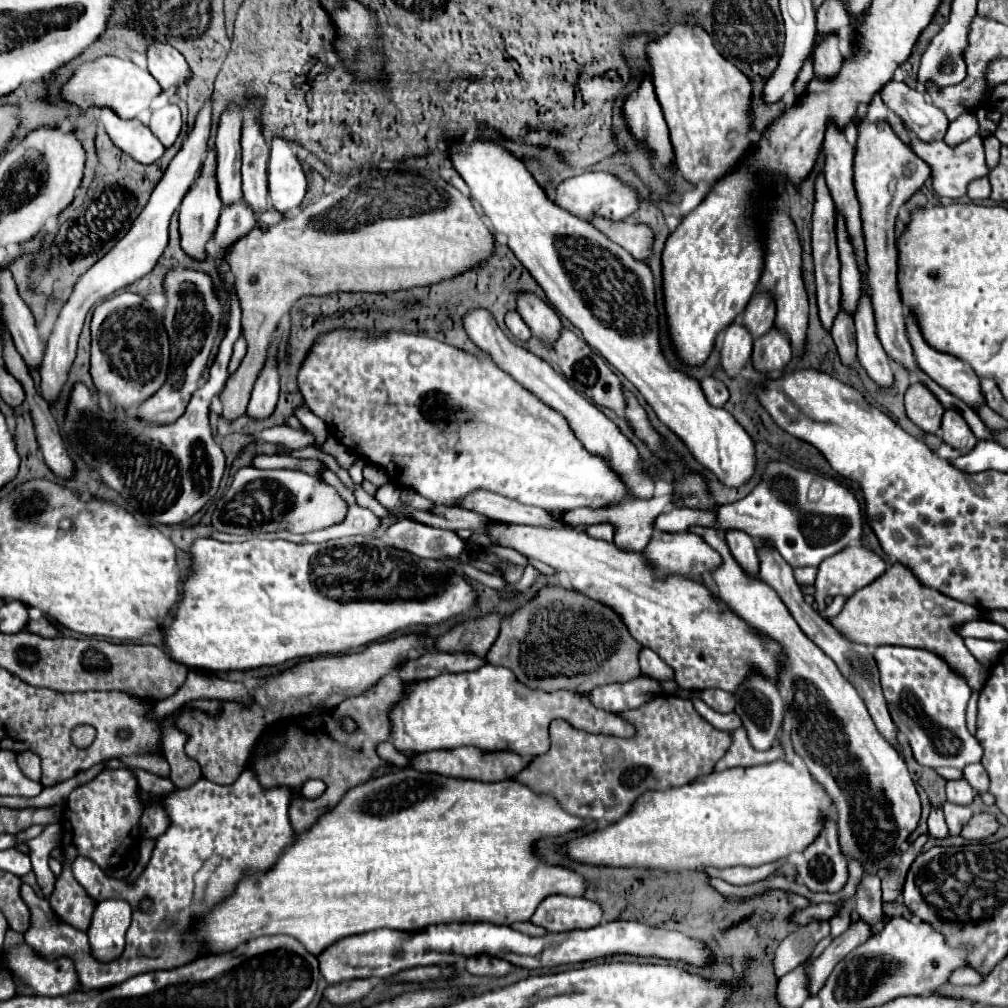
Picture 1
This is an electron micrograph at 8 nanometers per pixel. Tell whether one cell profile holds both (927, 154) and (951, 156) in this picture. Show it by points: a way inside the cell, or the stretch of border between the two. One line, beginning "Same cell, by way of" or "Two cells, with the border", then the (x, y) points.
Same cell, by way of (929, 156)

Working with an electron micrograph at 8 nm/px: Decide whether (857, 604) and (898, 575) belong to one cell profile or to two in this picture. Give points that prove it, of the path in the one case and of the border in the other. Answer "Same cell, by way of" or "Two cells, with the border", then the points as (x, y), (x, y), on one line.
Same cell, by way of (855, 602)

